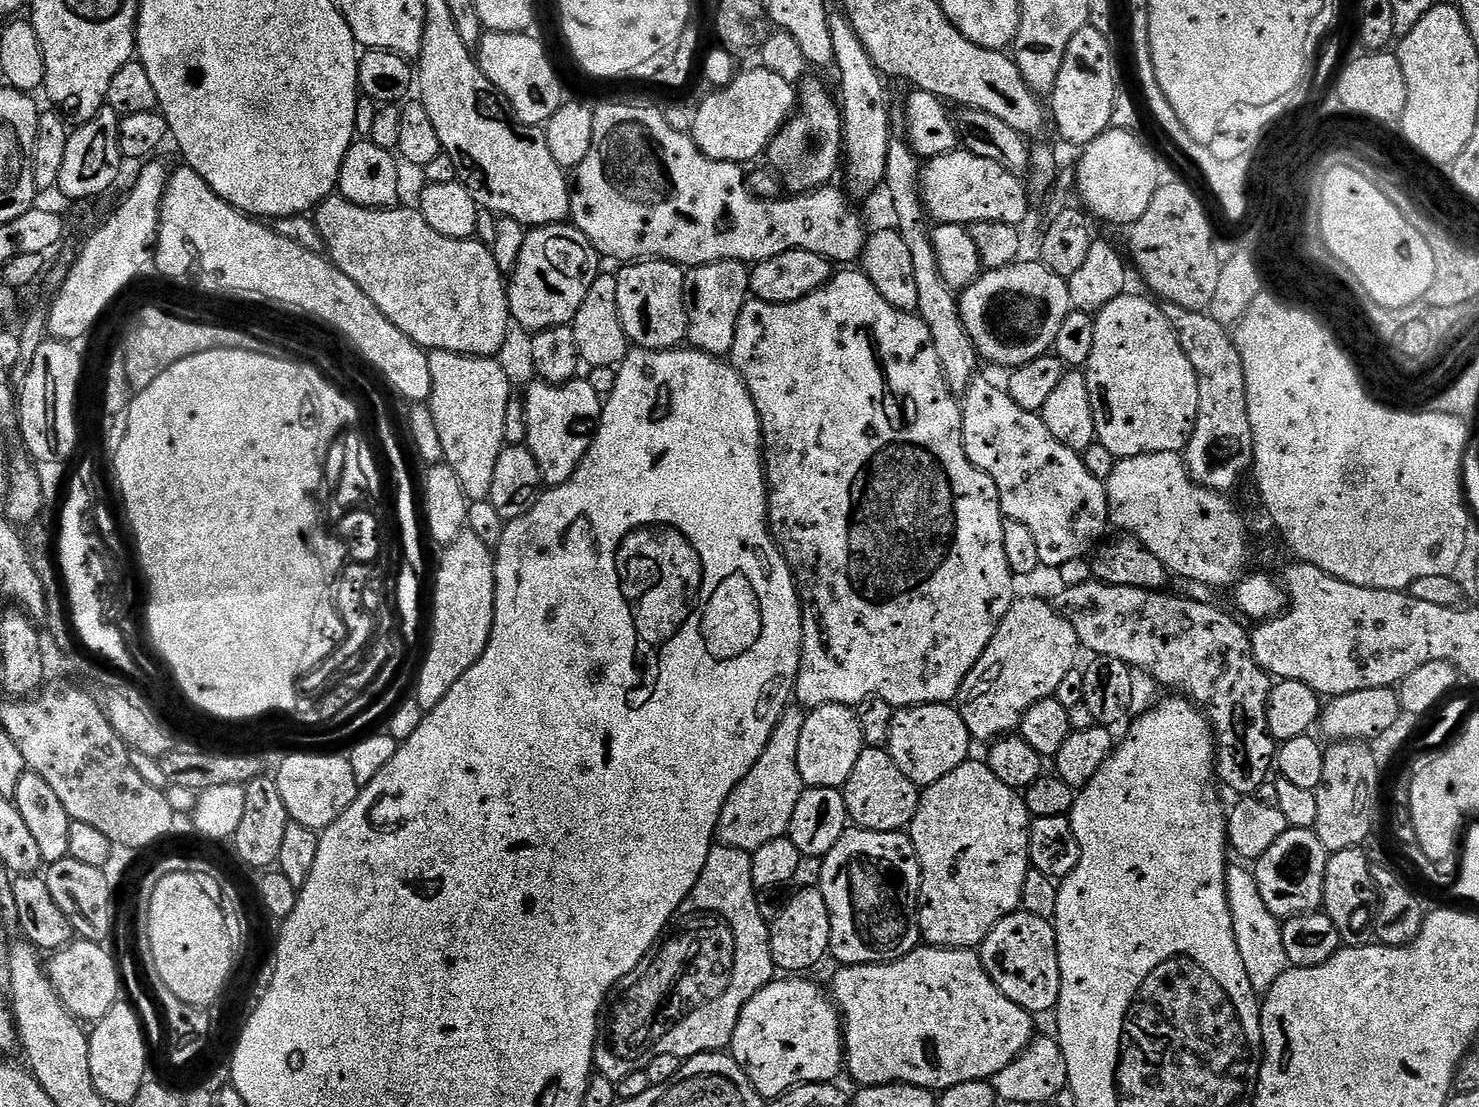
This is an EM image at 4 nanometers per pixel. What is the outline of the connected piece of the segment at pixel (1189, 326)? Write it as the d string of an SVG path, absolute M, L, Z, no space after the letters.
M1164 304L1163 310L1198 378L1198 414L1186 449L1188 473L1201 488L1231 493L1236 484L1236 472L1251 473L1254 458L1254 438L1246 410L1246 382L1240 351L1236 349L1233 333L1216 322L1207 311L1191 312L1177 304Z

